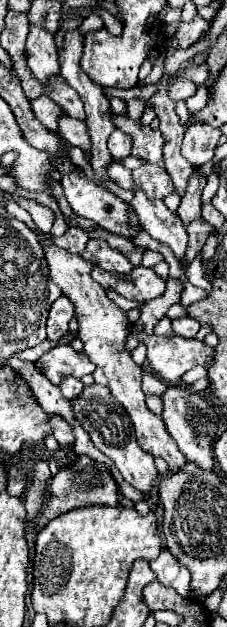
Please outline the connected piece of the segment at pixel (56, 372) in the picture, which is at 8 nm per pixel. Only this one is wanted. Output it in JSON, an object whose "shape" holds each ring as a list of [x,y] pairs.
{"shape":[[[56,345],[48,353],[44,353],[38,361],[36,367],[46,375],[46,379],[54,385],[60,385],[62,377],[74,375],[74,377],[84,377],[86,373],[94,371],[94,365],[84,353],[76,353],[70,345]]]}

